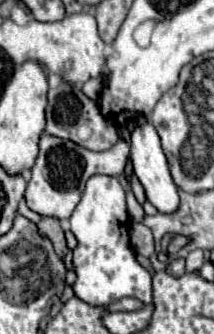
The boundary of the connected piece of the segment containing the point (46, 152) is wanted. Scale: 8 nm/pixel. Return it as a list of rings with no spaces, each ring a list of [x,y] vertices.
[[[43,134],[41,142],[39,142],[39,156],[31,170],[29,188],[25,192],[27,206],[41,216],[67,220],[73,214],[75,206],[79,204],[85,184],[91,176],[95,176],[95,174],[121,176],[125,172],[125,166],[129,160],[129,148],[131,148],[129,140],[121,138],[113,148],[109,148],[105,152],[91,152],[71,140]]]

